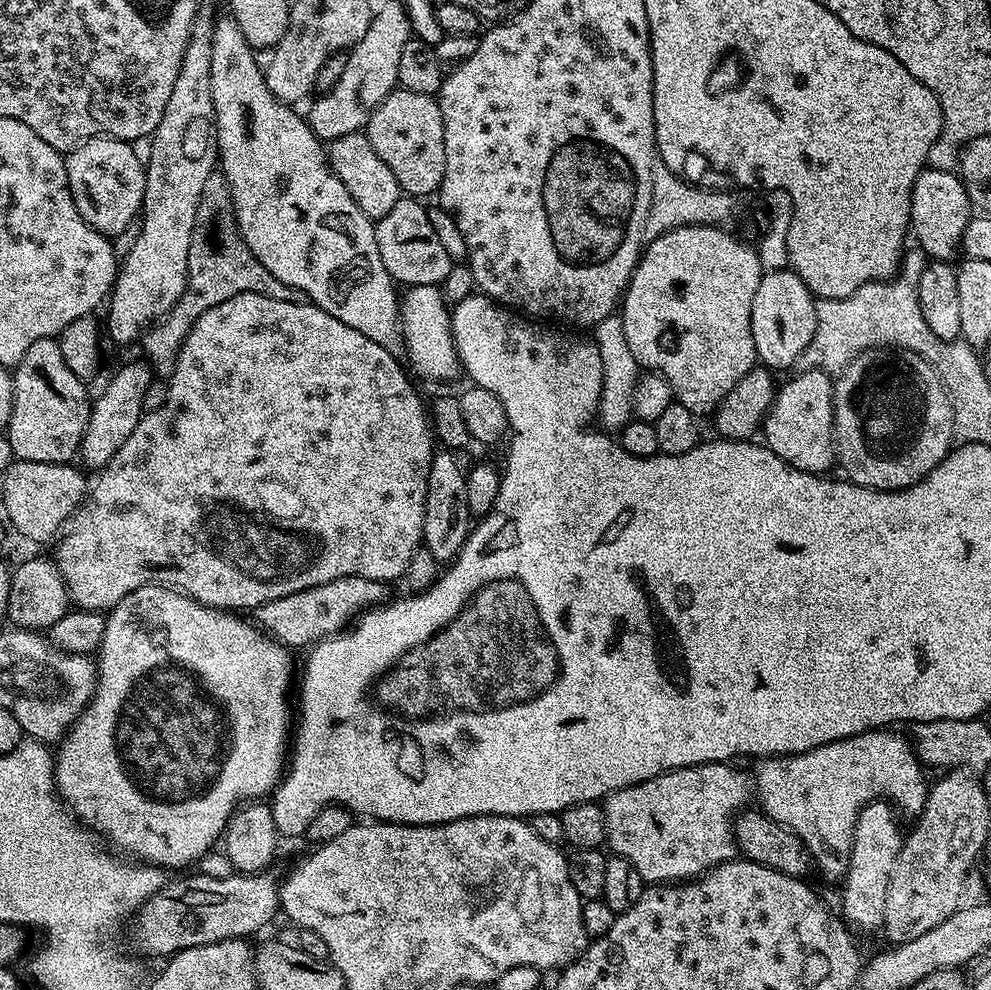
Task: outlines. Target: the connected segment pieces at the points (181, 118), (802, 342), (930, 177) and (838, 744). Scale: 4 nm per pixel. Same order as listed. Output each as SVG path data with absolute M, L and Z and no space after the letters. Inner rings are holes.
M201 3L186 42L186 54L182 54L178 82L174 82L162 122L150 137L152 149L146 154L145 196L138 231L119 261L116 283L106 301L106 336L116 344L137 343L186 294L192 231L198 228L204 187L218 164L216 115L210 94L213 23L211 6Z
M791 270L779 272L765 271L758 282L758 290L754 290L754 306L752 307L752 333L754 334L754 346L759 363L769 370L776 368L788 368L795 365L800 355L806 350L806 346L814 338L816 333L816 306L812 291L804 285L802 278Z
M928 166L918 174L918 178L914 182L914 190L912 191L912 223L910 232L914 240L916 236L917 242L920 243L921 249L919 248L919 251L925 257L932 260L951 261L953 259L952 255L961 251L960 239L973 215L974 205L972 199L969 198L968 191L964 189L963 180L960 179L955 171Z
M873 730L850 738L835 740L818 746L814 750L795 752L793 756L766 756L755 761L754 796L764 815L774 822L789 828L806 846L811 863L820 867L820 872L839 881L848 870L848 859L852 849L854 826L858 814L870 802L887 800L909 818L919 816L928 797L929 781L924 781L925 769L916 756L915 747L908 744L892 730Z

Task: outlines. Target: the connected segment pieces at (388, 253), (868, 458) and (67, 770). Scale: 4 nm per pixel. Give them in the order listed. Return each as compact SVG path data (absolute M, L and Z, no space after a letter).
M401 198L386 214L386 218L375 221L378 254L382 254L382 263L391 274L395 283L400 286L413 284L443 285L443 280L451 274L454 262L446 254L434 226L430 226L428 208L419 199Z
M903 350L861 351L848 368L835 377L836 389L830 392L834 406L832 431L836 460L845 477L863 488L879 492L897 492L918 483L938 462L942 462L954 447L952 407L950 398L938 374L918 354Z
M148 584L134 590L128 596L122 597L116 603L116 607L107 613L106 630L96 660L96 694L86 705L81 716L72 723L68 735L59 741L57 748L60 749L57 752L55 749L54 752L54 775L57 793L72 815L87 825L93 833L103 837L113 849L121 848L116 850L121 853L129 852L124 854L137 861L155 864L165 870L184 868L187 864L195 865L200 857L208 855L215 845L212 843L215 840L217 843L224 836L228 820L238 806L267 797L279 784L280 777L285 771L286 741L290 736L288 687L291 684L293 687L294 684L293 653L255 623L247 624L240 616L243 615L232 610L210 608L193 600L191 596L178 594L175 588L159 584Z

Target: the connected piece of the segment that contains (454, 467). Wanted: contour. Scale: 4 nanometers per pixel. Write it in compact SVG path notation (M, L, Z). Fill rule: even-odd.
M436 450L432 453L426 486L426 510L422 522L423 547L428 548L430 554L434 554L434 558L441 562L455 560L474 523L473 514L466 500L466 472L464 468L460 469L459 462L452 456L455 455L448 450Z

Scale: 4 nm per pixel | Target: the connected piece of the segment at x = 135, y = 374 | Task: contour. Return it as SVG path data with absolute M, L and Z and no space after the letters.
M143 359L132 360L124 364L108 380L108 385L100 392L100 397L92 400L92 412L88 416L88 425L80 443L79 455L93 470L99 470L118 454L122 442L134 434L134 426L138 426L145 410L142 398L146 398L146 386L150 386L154 379L151 364Z

